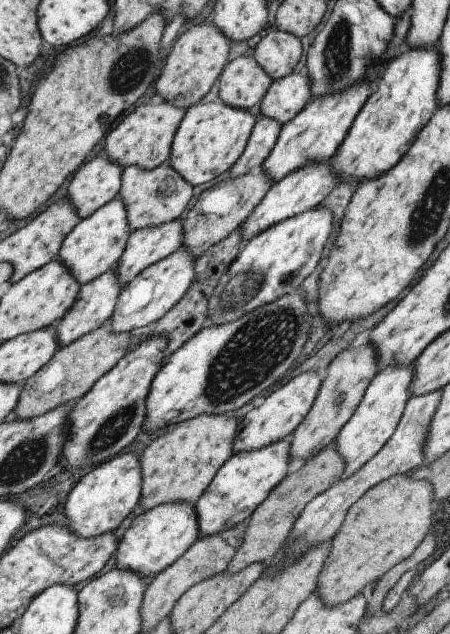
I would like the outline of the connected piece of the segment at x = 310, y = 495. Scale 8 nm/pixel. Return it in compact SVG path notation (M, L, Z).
M333 441L315 456L305 460L304 464L297 471L293 471L293 473L283 477L271 489L269 495L251 512L251 515L245 522L241 545L238 545L233 557L224 569L224 573L227 576L232 576L248 565L259 562L265 563L273 555L277 554L282 544L285 543L293 522L302 512L305 504L337 482L341 477L343 468L342 459L334 450Z

